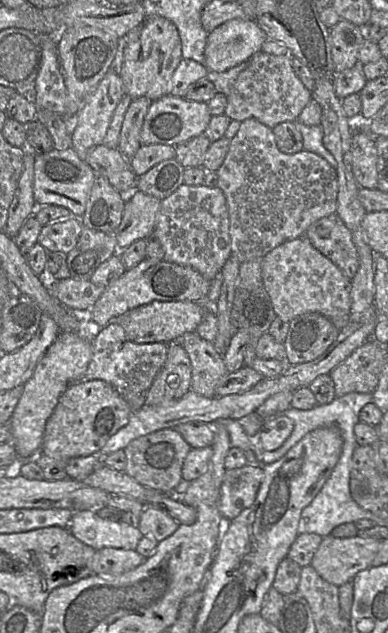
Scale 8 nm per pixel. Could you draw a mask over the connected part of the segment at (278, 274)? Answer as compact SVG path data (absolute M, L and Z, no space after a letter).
M305 236L286 241L271 250L262 258L261 273L273 309L282 320L291 322L306 313L320 313L340 331L349 323L352 280Z

